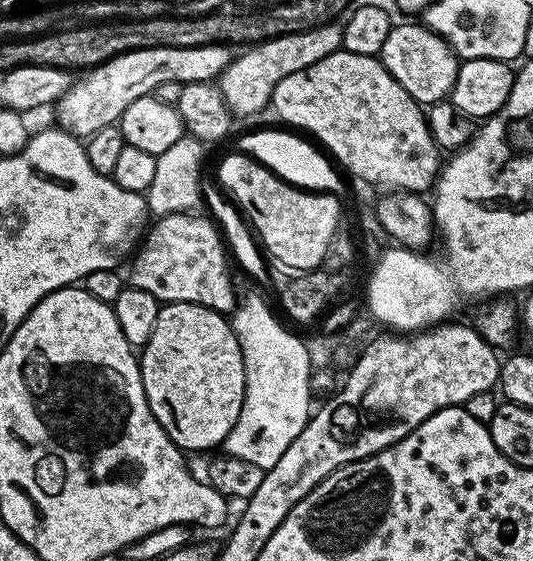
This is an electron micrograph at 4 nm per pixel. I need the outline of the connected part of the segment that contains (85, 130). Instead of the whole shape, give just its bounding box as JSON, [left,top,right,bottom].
[57,45,232,140]

